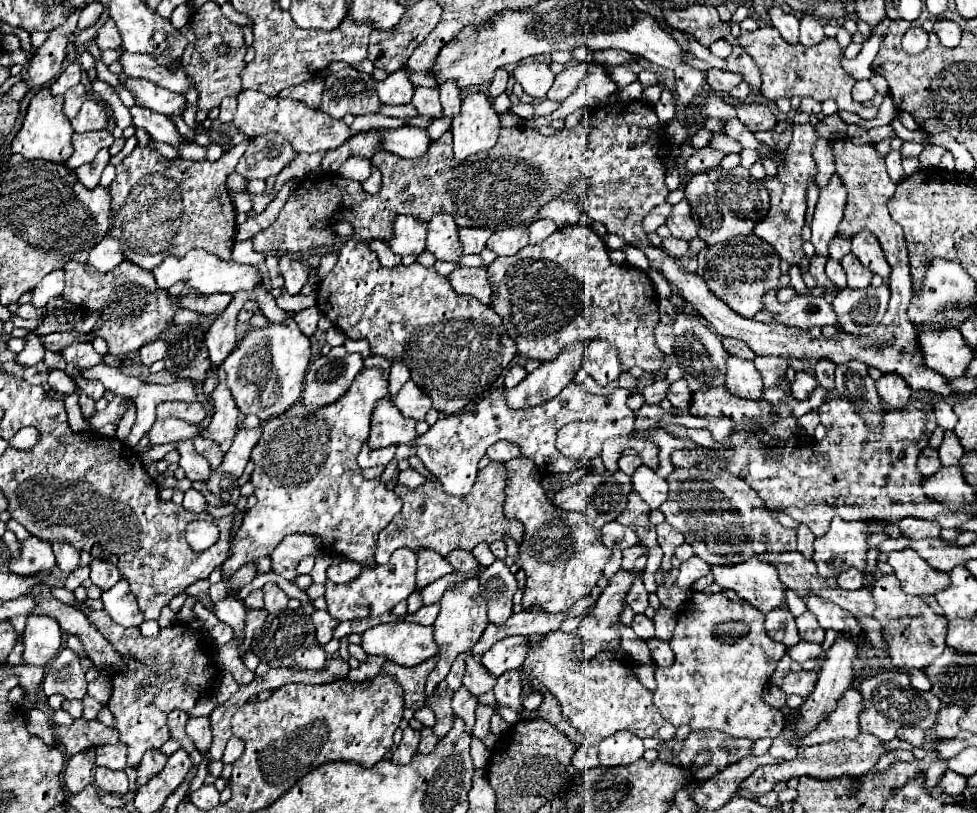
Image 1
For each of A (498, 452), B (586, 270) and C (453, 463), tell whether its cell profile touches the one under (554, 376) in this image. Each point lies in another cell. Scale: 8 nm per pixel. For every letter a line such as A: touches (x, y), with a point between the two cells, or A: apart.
A: apart
B: touches (563, 350)
C: touches (531, 406)

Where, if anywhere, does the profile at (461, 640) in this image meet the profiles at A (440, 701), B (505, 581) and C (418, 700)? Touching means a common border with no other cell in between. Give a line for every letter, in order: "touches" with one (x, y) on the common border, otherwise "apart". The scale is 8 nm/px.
A: touches (435, 687)
B: touches (483, 599)
C: touches (429, 673)

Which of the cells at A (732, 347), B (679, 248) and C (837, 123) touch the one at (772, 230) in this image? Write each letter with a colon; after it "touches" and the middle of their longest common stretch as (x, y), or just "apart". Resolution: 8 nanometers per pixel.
A: apart
B: apart
C: touches (818, 132)

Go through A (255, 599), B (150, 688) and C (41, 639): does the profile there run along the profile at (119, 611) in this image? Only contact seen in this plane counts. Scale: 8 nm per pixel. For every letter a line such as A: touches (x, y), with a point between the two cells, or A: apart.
A: apart
B: touches (115, 622)
C: apart

